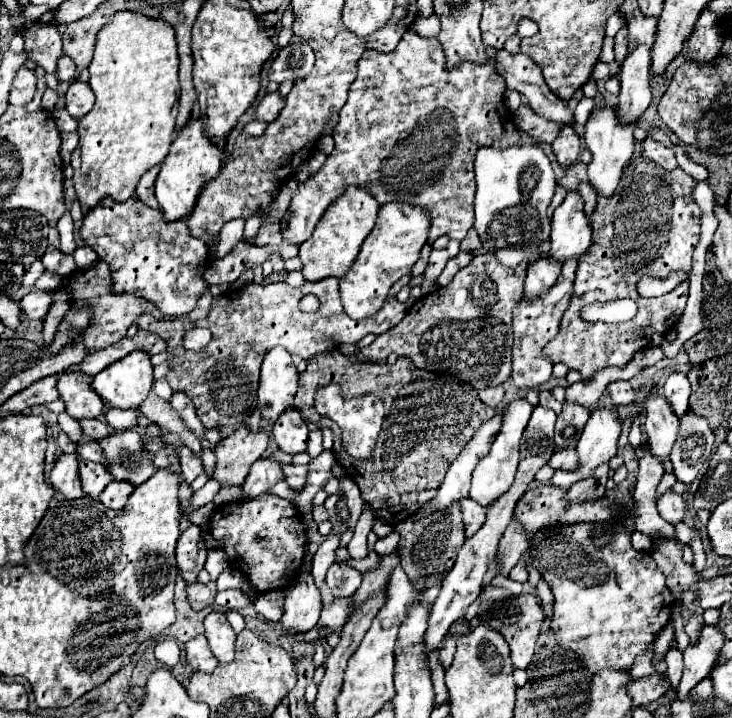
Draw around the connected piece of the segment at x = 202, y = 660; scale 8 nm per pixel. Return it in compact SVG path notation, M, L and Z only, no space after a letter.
M203 635L191 639L187 645L185 645L185 657L189 661L189 665L193 667L193 671L205 671L205 673L211 673L217 665L217 659L213 657L209 645L207 645L207 639Z

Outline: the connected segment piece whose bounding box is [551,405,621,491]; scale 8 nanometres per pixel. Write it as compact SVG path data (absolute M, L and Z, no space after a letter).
M613 405L597 407L577 443L577 457L579 467L575 471L561 471L557 469L551 477L551 485L561 487L567 491L573 483L589 477L601 463L607 463L617 453L617 439L621 433L621 423Z

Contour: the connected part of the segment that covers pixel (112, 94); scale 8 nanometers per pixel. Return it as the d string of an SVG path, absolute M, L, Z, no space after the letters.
M119 11L99 33L93 59L89 63L89 87L95 93L93 109L79 119L79 145L73 151L73 185L77 201L83 209L93 209L99 201L111 197L115 201L127 201L135 193L139 177L153 165L163 163L169 153L169 145L175 133L179 79L177 79L177 43L175 31L169 23L149 19L139 13Z

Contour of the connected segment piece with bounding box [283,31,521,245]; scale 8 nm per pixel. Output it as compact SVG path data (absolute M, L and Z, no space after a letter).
M407 31L391 53L367 49L357 63L357 77L349 87L349 99L339 111L339 121L333 129L335 151L327 155L317 175L299 183L299 191L289 205L289 231L283 231L283 237L295 245L309 239L325 209L339 199L349 185L355 185L373 195L381 207L391 201L423 207L431 217L427 243L433 243L441 235L461 241L473 227L473 159L477 149L521 145L521 135L511 123L503 91L505 83L495 71L495 63L459 63L447 69L443 47L437 38L423 38Z

